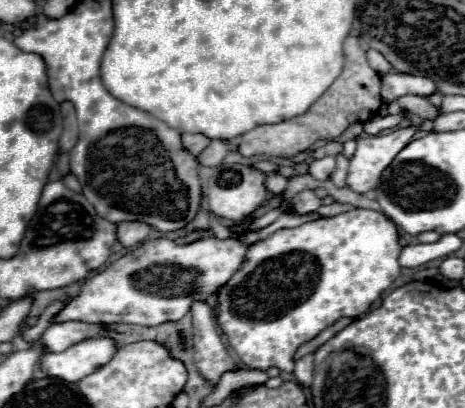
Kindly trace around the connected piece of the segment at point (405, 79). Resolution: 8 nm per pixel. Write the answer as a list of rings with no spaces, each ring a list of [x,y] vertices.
[[[392,72],[392,74],[382,76],[382,98],[384,98],[384,102],[392,102],[404,94],[428,96],[432,92],[436,92],[436,86],[426,76],[400,74],[400,72]]]

